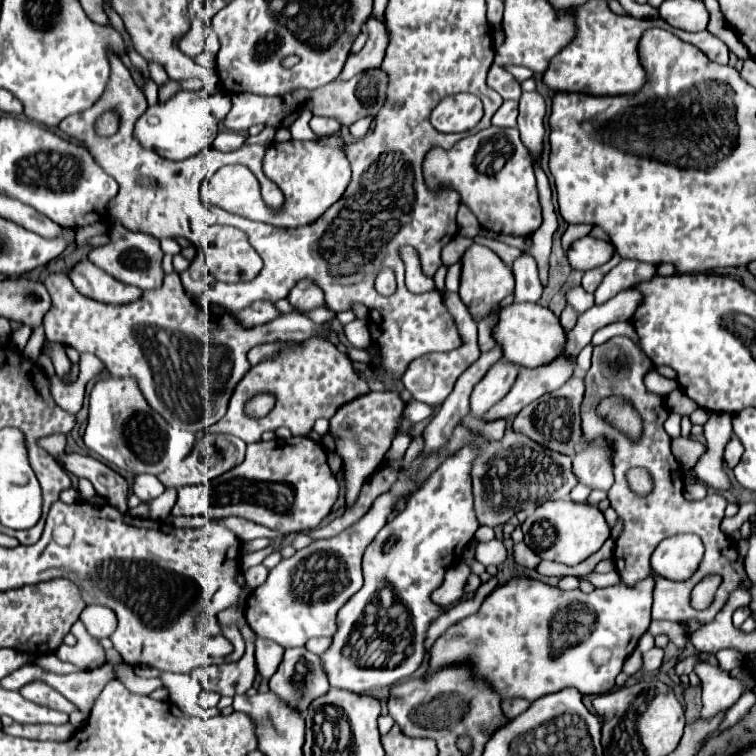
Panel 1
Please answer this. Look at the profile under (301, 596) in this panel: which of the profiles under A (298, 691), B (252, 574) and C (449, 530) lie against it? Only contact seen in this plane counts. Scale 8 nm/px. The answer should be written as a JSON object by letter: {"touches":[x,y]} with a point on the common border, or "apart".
{"A":{"touches":[293,646]},"B":{"touches":[263,583]},"C":{"touches":[362,575]}}

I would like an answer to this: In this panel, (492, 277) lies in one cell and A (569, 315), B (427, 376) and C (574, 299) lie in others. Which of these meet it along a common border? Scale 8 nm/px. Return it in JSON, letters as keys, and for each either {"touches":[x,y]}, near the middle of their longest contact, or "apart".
{"A":"apart","B":{"touches":[467,307]},"C":"apart"}

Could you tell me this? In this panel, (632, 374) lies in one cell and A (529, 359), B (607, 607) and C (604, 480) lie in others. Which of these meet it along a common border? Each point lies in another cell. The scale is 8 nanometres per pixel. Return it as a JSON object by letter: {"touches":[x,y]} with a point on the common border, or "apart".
{"A":"apart","B":{"touches":[651,595]},"C":{"touches":[610,458]}}

